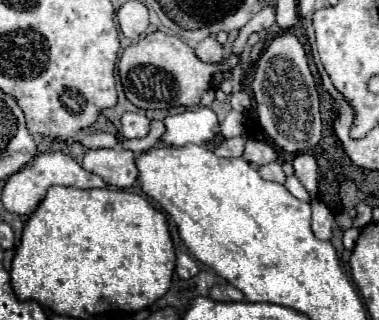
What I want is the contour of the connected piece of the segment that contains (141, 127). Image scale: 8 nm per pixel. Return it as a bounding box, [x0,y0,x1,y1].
[122,112,150,138]

